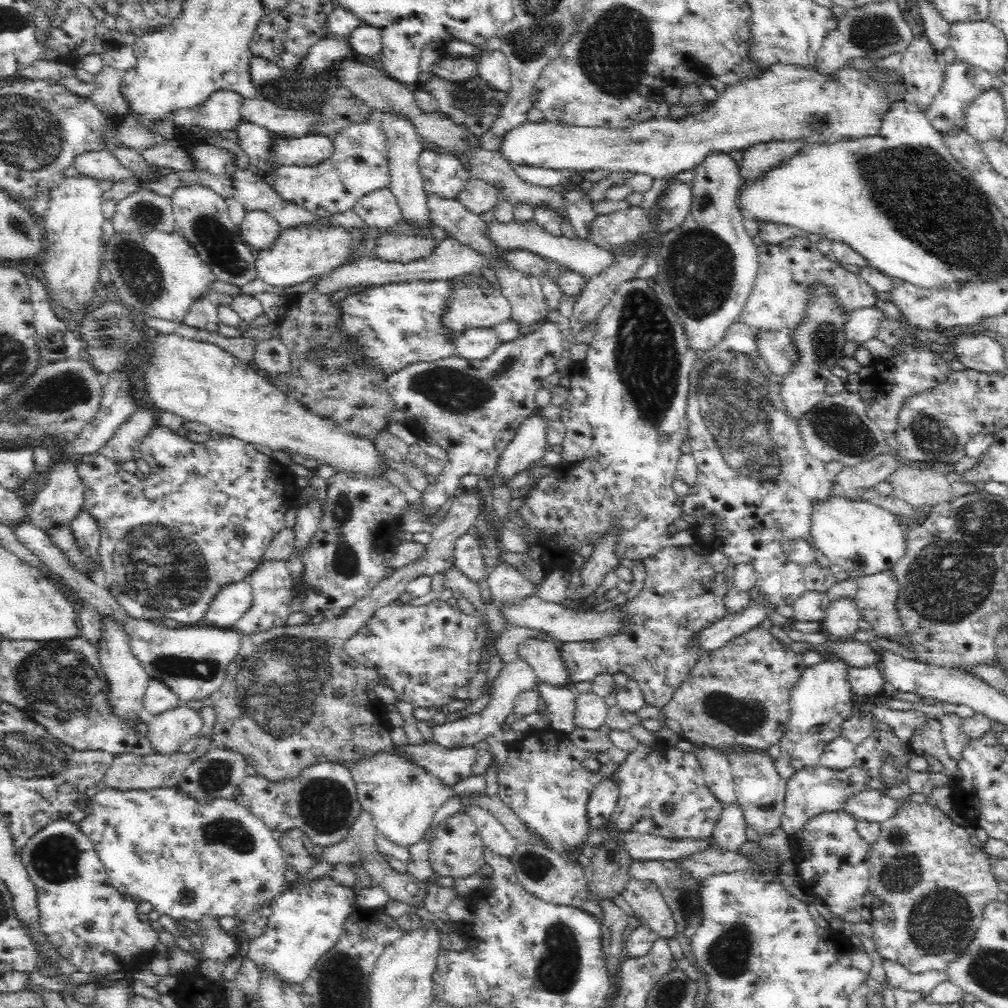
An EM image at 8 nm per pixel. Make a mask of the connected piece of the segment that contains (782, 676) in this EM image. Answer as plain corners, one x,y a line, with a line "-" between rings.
761,625
726,643
720,650
700,652
700,658
687,674
686,680
673,692
672,698
660,708
663,718
677,720
681,733
695,746
710,746
727,753
732,746
744,746
767,751
771,745
778,745
789,719
789,696
802,677
806,665
786,645
776,639

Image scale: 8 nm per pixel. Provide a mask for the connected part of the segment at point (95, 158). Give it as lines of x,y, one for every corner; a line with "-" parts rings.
105,150
80,154
73,166
78,167
84,176
96,181
111,180
117,183
133,178
138,184
142,183
142,177
138,177
134,169
124,166

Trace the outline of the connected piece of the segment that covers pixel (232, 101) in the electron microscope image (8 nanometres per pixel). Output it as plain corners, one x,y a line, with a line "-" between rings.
218,90
198,110
174,112
172,121
176,127
184,127
192,131
202,130
206,134
220,136
222,132
230,132
241,123
240,99
242,98
239,94

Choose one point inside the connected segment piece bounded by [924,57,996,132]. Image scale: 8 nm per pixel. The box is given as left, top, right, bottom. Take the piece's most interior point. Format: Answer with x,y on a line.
962,82

